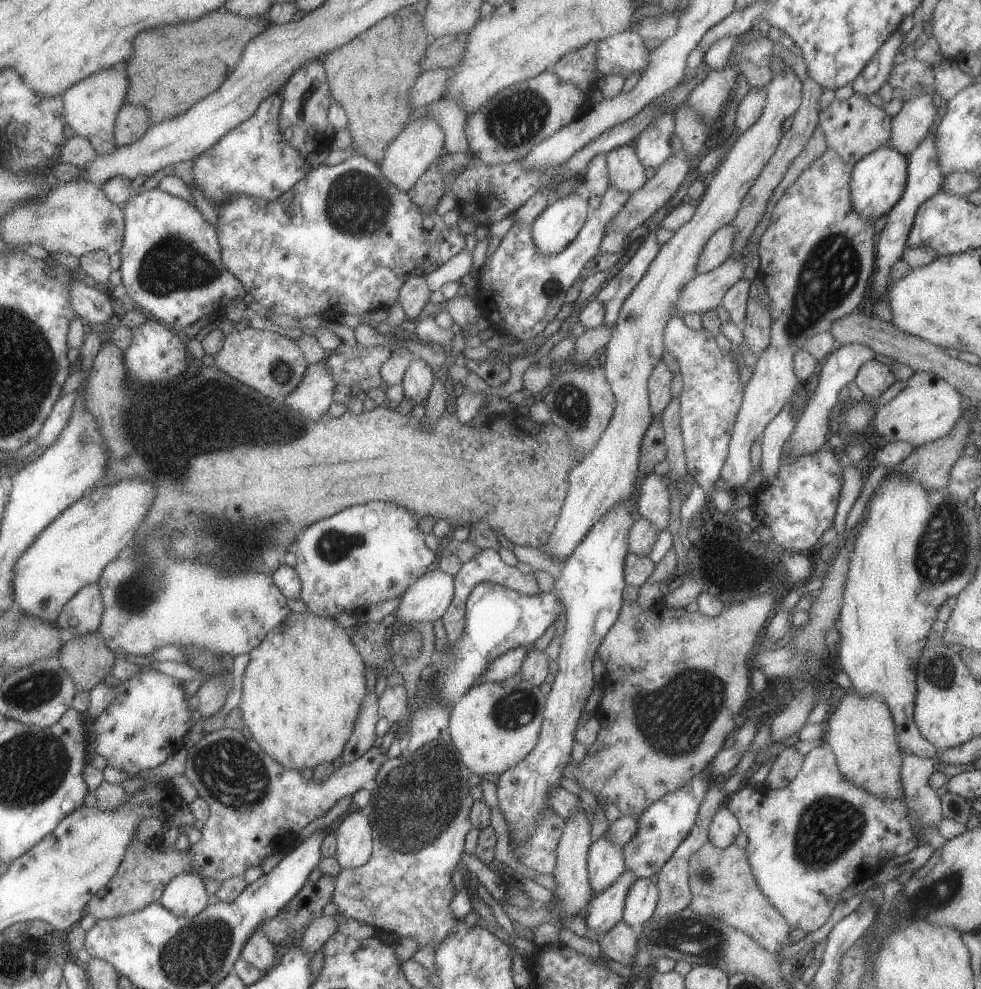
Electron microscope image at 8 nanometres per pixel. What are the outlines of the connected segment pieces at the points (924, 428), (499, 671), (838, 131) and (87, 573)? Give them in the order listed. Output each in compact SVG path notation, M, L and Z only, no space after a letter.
M915 371L907 385L894 398L875 411L872 425L875 432L891 442L909 442L911 446L943 438L962 416L961 395L942 378L927 371Z
M533 643L518 646L516 649L508 650L498 657L492 658L484 666L484 671L476 678L476 681L473 681L473 686L483 683L498 683L519 673L523 659L533 648Z
M853 93L848 99L838 101L833 99L827 107L818 114L818 126L824 132L826 146L833 149L850 165L867 156L879 147L891 146L891 118L879 107L867 102L867 98Z
M129 478L110 485L100 484L72 502L43 532L23 551L14 564L12 589L15 607L21 612L37 617L45 623L55 624L61 607L85 585L96 583L103 567L123 549L129 549L136 533L155 498L155 484L151 480Z

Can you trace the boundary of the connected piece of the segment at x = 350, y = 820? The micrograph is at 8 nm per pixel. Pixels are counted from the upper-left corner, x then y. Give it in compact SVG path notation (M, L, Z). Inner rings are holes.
M360 810L351 812L343 820L336 834L334 858L341 869L354 869L363 866L372 851L372 828Z

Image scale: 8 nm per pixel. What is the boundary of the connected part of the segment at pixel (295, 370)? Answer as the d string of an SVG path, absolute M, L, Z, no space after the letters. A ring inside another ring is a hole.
M249 326L225 335L223 346L213 359L213 366L271 400L280 400L290 393L298 385L307 365L293 340L279 333L255 330Z

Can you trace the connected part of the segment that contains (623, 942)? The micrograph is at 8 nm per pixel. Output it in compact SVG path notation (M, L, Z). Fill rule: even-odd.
M621 920L613 928L603 933L597 941L605 957L623 966L629 966L636 953L637 940L636 932Z

